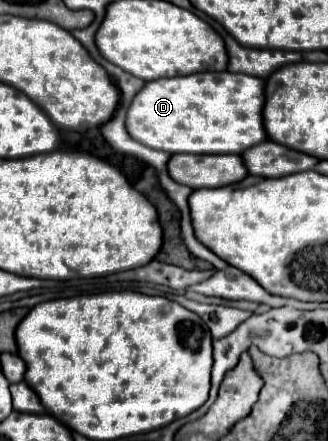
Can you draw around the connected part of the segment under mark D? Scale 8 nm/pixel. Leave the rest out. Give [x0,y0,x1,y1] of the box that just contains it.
[125,70,267,154]

